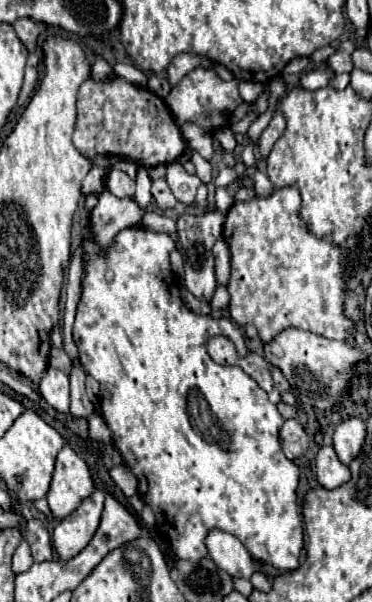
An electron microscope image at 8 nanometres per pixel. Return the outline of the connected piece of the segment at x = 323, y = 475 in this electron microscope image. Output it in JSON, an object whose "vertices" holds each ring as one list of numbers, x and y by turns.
{"vertices":[[321,447,315,457,315,477,323,487,335,489,335,487,347,483,351,479,351,473,349,473,347,465,343,465,337,459,333,447]]}

